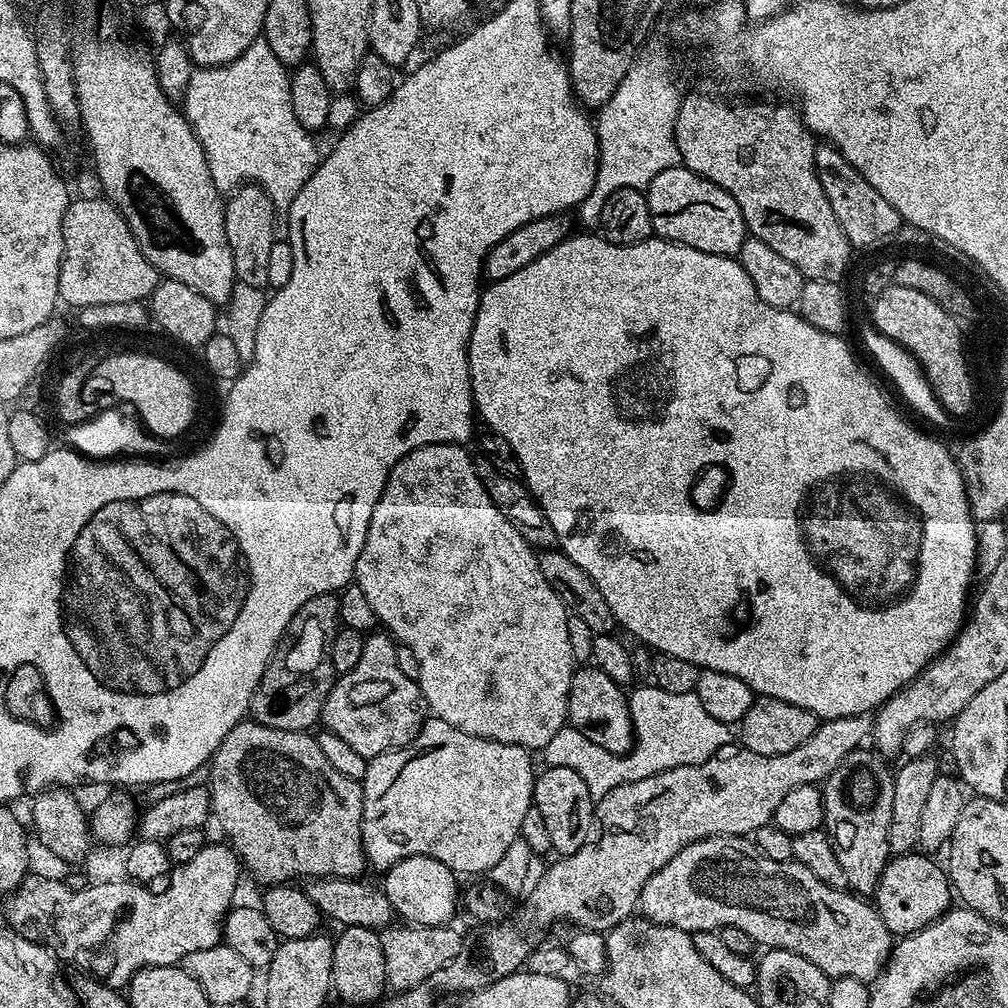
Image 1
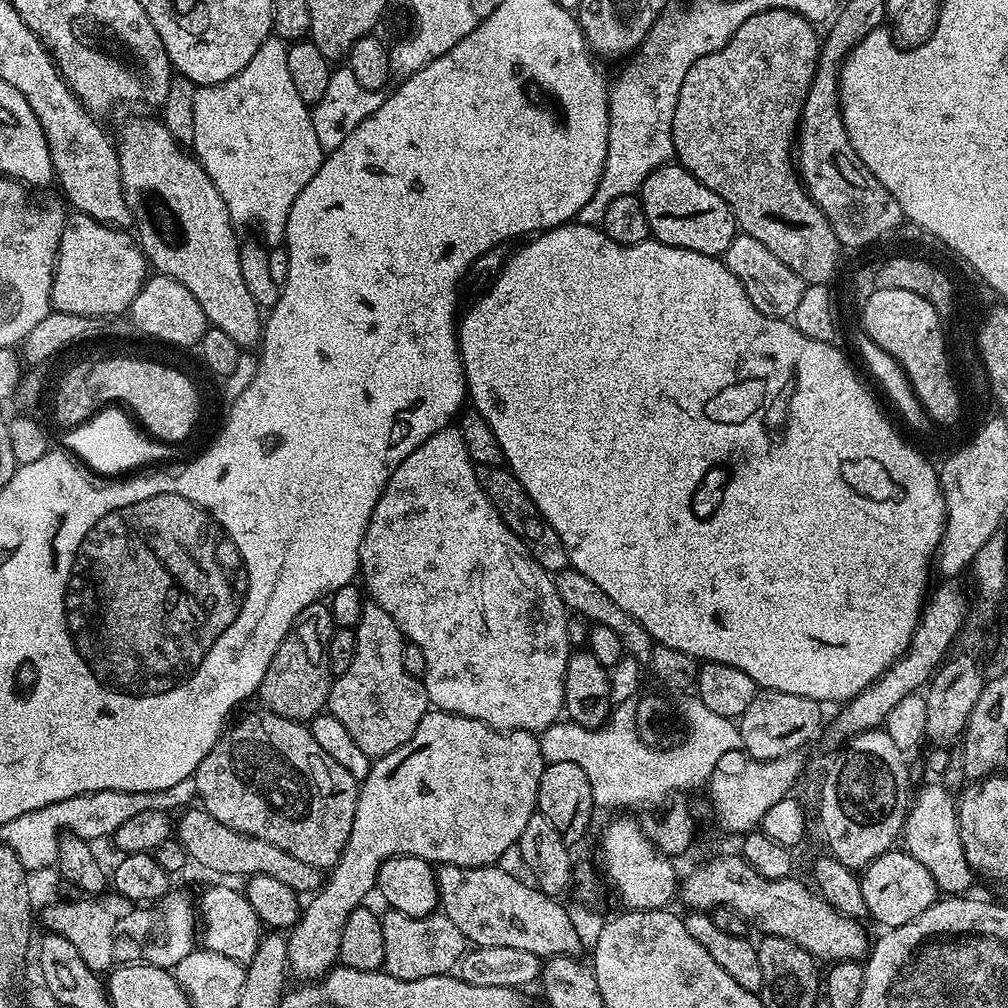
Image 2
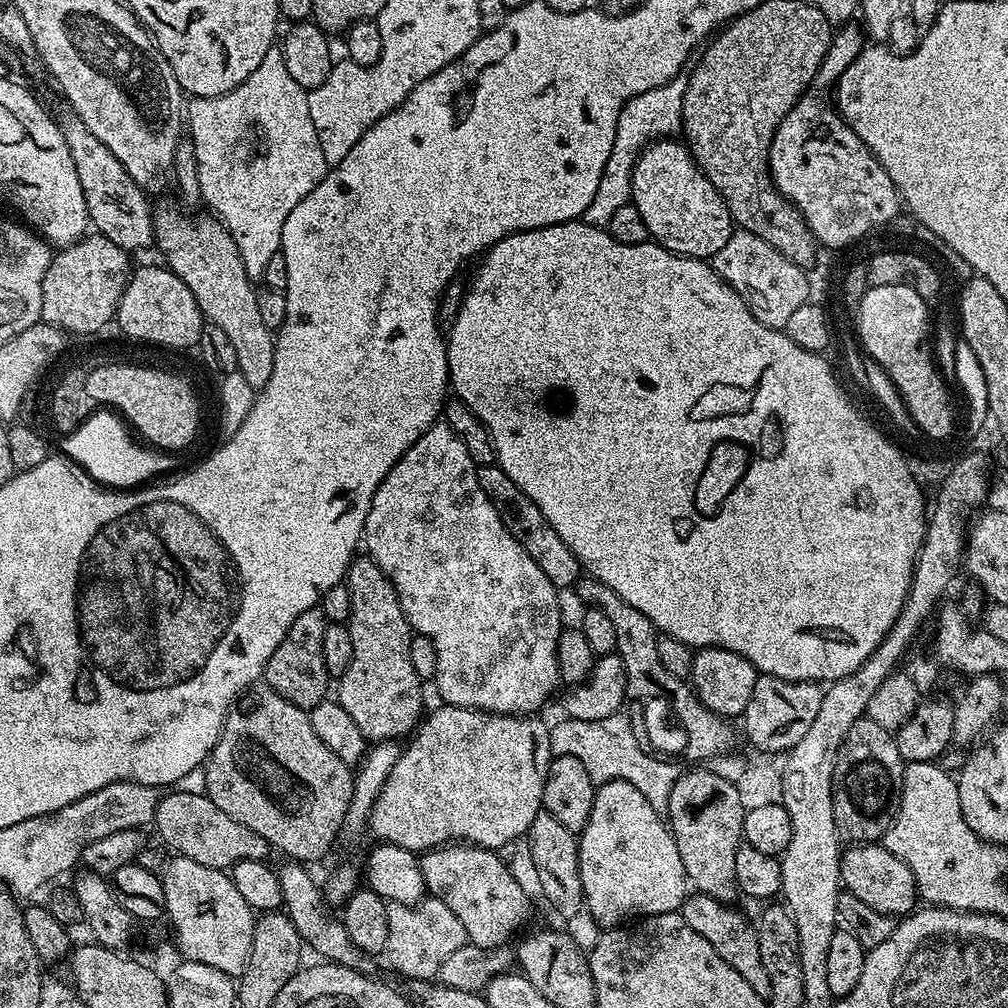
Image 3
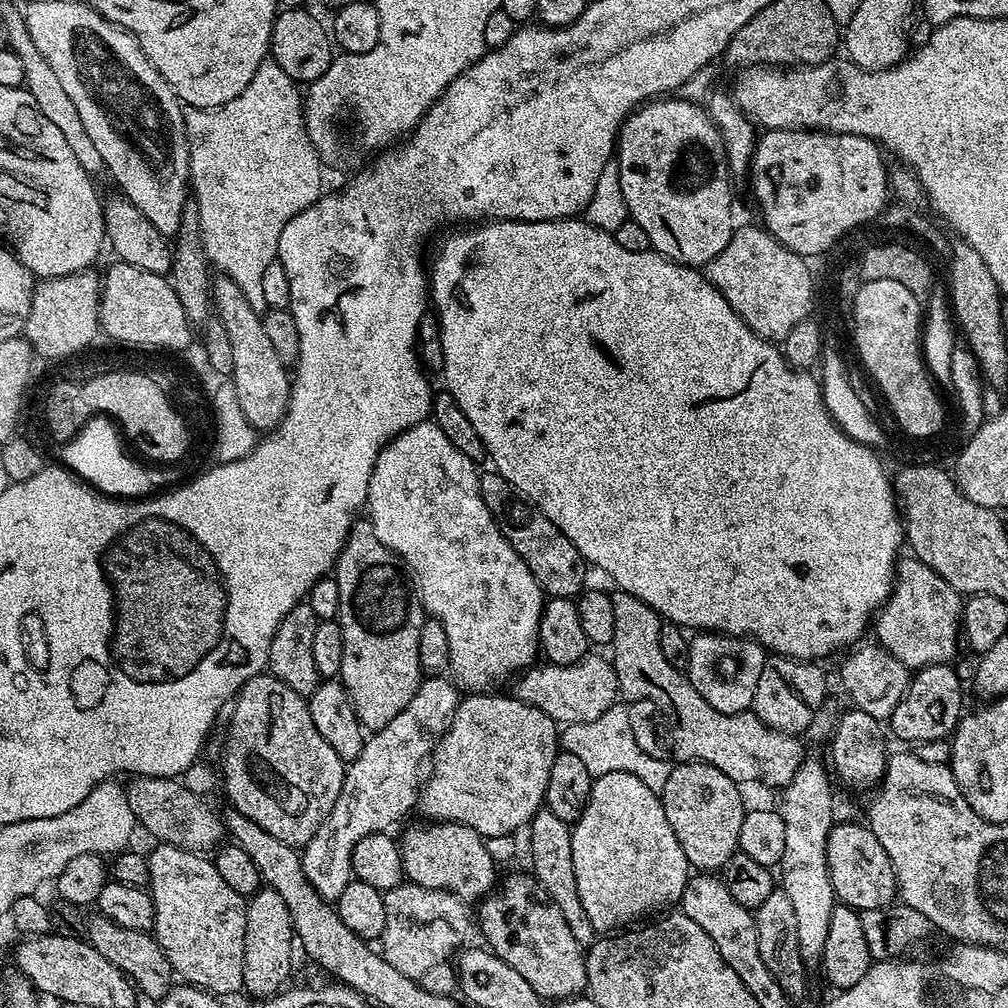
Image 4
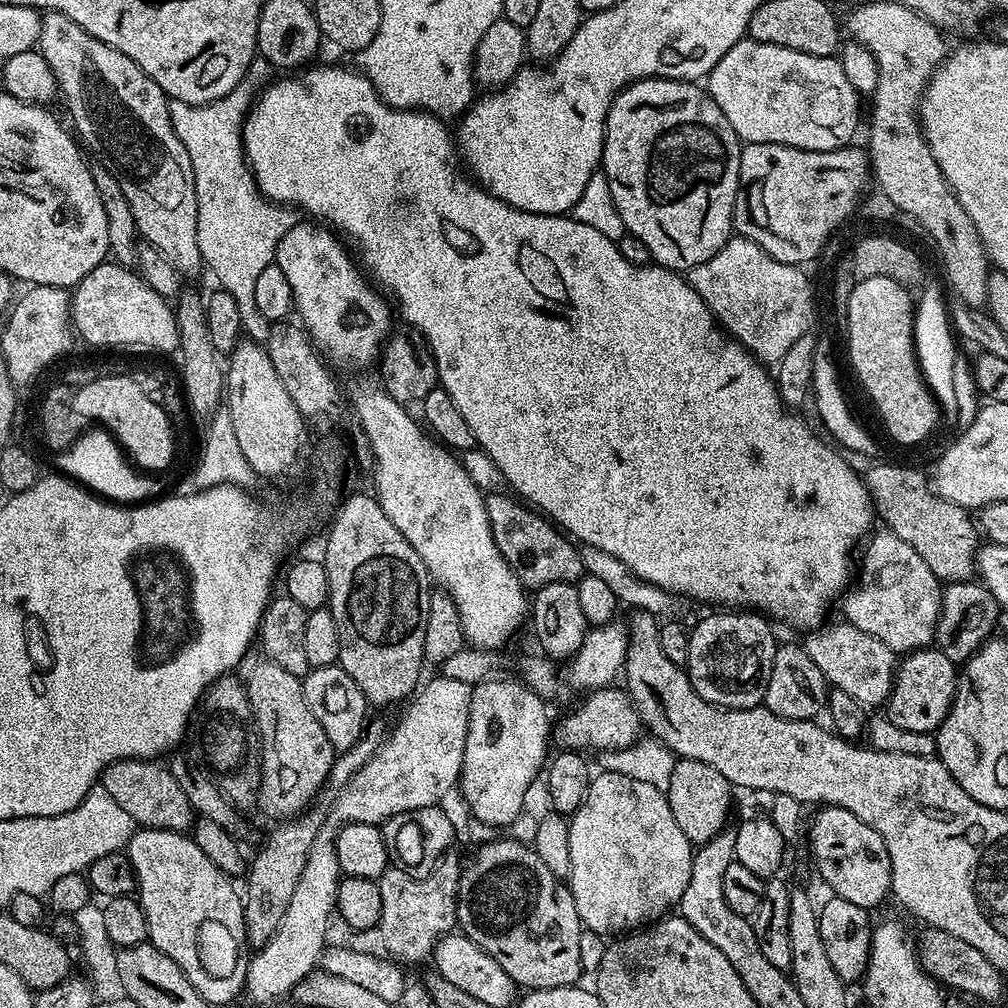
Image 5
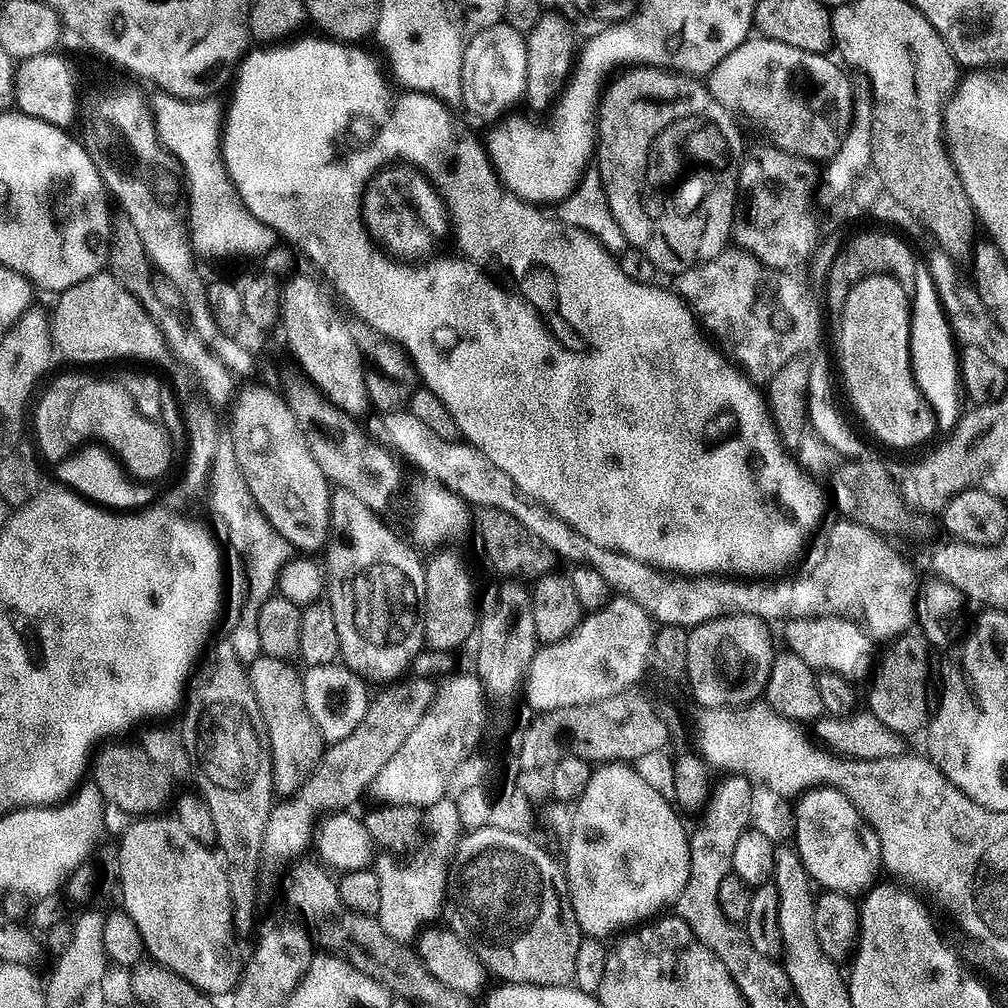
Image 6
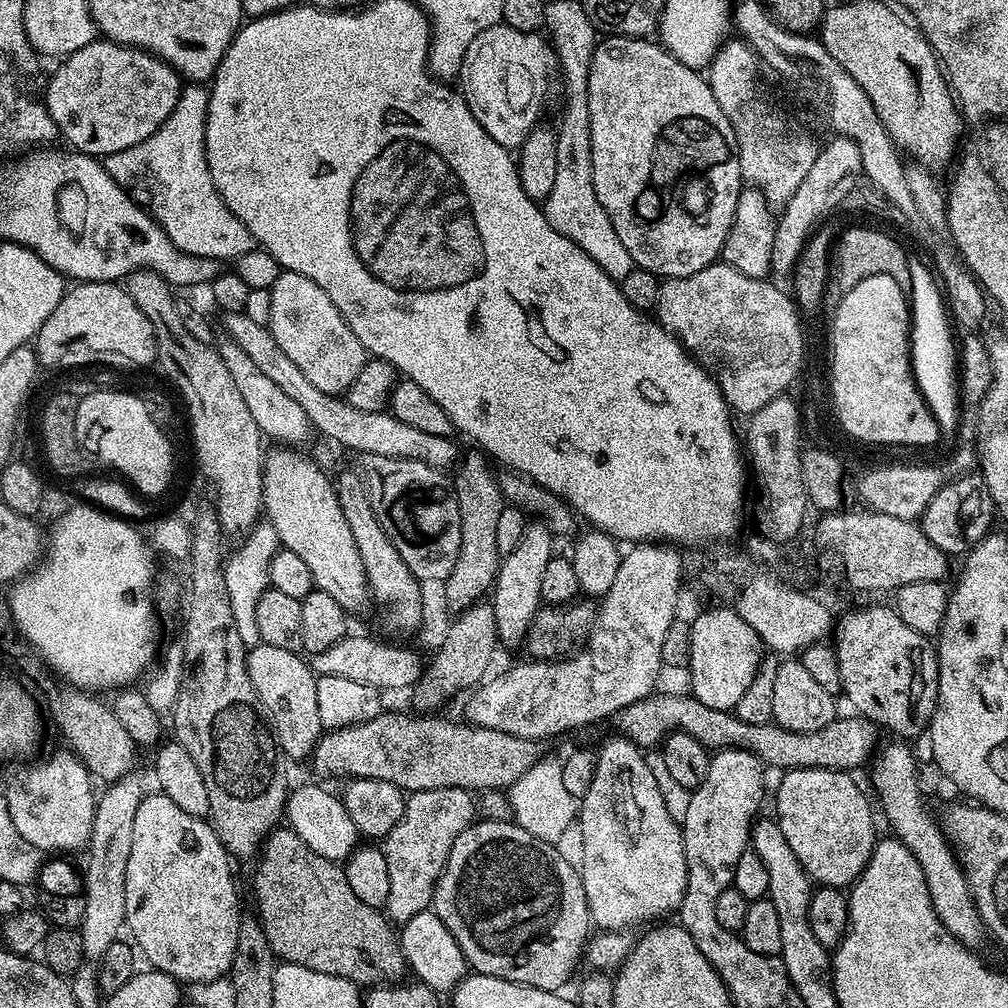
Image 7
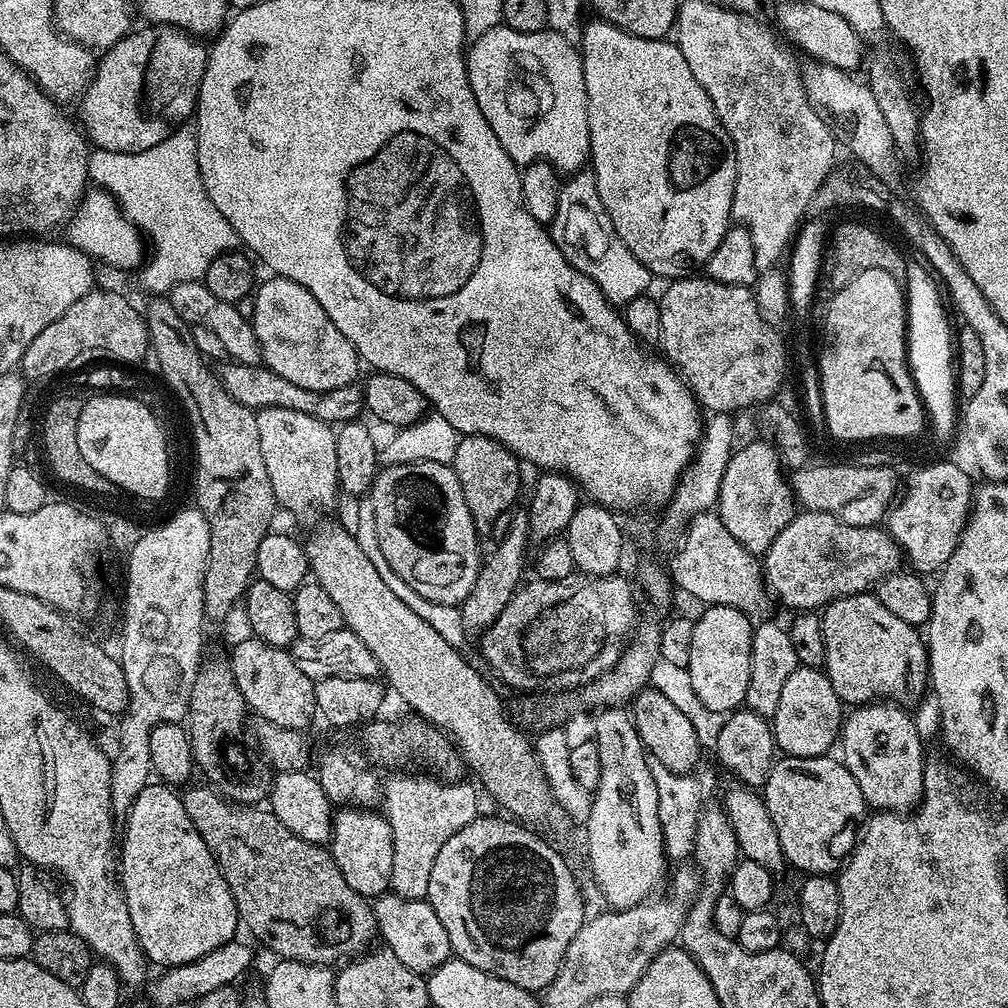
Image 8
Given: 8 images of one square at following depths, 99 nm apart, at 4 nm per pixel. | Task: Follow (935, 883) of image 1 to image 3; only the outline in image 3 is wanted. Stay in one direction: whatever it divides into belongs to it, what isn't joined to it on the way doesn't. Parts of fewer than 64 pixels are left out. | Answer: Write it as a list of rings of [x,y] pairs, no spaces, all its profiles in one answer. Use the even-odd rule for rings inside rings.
[[[860,842],[845,847],[840,858],[840,878],[843,887],[854,894],[854,898],[866,902],[870,910],[878,910],[884,916],[903,918],[917,907],[918,893],[910,866],[906,866],[902,858],[890,854],[883,843]]]

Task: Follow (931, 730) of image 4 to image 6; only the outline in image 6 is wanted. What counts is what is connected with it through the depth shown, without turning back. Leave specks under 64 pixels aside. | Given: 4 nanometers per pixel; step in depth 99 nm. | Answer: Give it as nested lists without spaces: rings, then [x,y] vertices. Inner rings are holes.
[[[919,634],[895,637],[888,646],[881,656],[879,653],[878,663],[871,673],[872,685],[868,688],[866,708],[878,722],[890,726],[890,730],[902,737],[911,738],[915,732],[923,733],[927,729],[932,715],[938,710],[938,676],[936,680],[936,668],[932,665],[934,649]]]

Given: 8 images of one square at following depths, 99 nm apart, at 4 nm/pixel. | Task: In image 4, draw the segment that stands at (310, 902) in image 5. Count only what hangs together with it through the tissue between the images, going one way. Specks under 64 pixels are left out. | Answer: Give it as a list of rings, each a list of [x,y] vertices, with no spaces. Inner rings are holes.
[[[447,675],[421,679],[414,698],[410,698],[410,706],[386,726],[375,729],[365,739],[362,754],[347,765],[342,794],[338,794],[334,810],[330,810],[326,822],[318,826],[318,834],[300,852],[302,870],[306,870],[306,878],[310,878],[314,890],[324,900],[337,900],[353,880],[354,846],[366,834],[392,830],[411,808],[413,811],[417,807],[426,765],[461,699],[461,693]]]

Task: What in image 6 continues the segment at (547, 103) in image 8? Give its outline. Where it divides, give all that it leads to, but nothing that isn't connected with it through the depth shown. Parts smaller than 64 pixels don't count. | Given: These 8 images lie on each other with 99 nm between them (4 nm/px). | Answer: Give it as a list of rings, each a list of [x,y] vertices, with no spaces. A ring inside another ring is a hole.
[[[506,23],[486,26],[466,46],[466,54],[462,58],[462,108],[465,108],[472,116],[477,116],[480,120],[496,120],[499,116],[504,116],[516,103],[525,99],[527,90],[527,42],[525,33],[514,30],[514,26]]]

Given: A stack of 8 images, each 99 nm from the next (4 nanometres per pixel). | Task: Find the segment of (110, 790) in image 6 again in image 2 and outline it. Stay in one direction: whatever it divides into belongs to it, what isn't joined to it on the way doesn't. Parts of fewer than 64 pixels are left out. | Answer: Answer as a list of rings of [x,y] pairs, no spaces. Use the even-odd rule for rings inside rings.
[[[189,806],[179,816],[174,824],[174,836],[185,848],[193,865],[201,864],[202,867],[209,868],[212,872],[221,872],[224,876],[247,878],[266,874],[277,882],[290,886],[290,890],[297,894],[315,894],[324,886],[326,876],[318,866],[302,862],[302,858],[294,858],[294,854],[286,854],[286,850],[278,850],[278,846],[262,842],[262,838],[247,836],[238,830],[230,830],[230,826],[222,826],[222,822],[204,811],[203,807]]]

